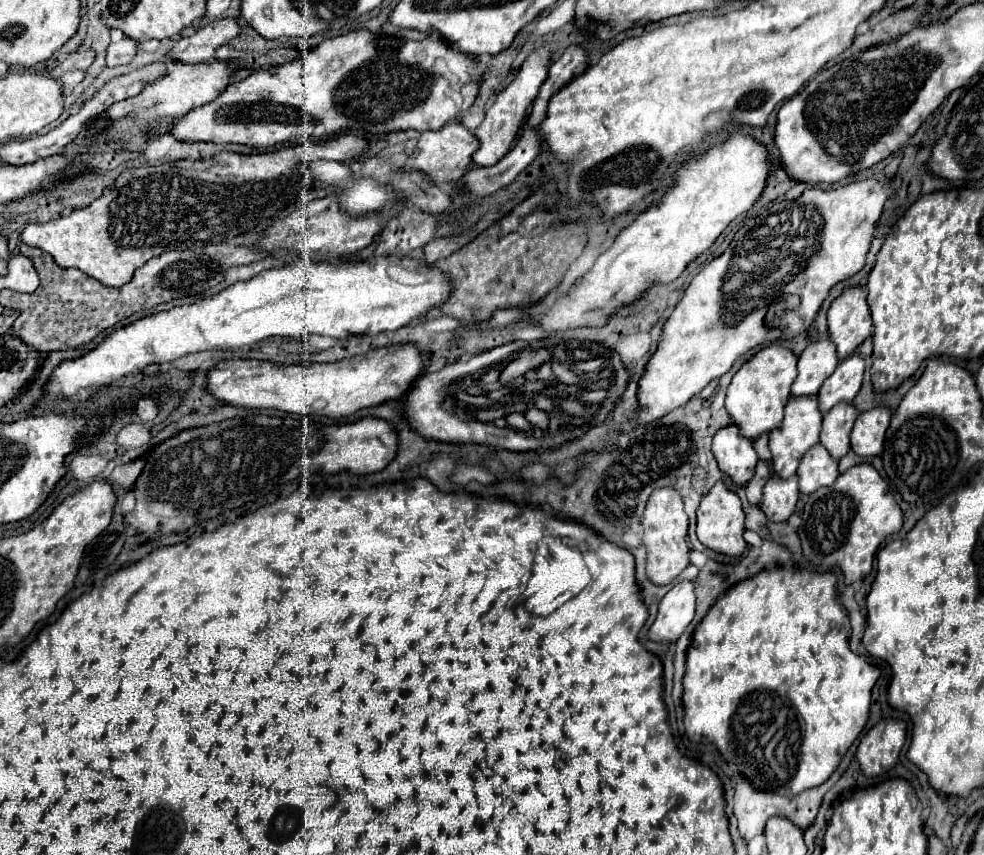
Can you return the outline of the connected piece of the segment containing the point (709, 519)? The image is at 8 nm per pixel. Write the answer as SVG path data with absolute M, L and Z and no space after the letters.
M718 481L700 501L700 507L696 511L698 515L698 525L696 525L696 535L700 543L712 551L740 557L746 551L746 541L742 537L744 533L744 513L740 507L740 497L726 487L724 481Z

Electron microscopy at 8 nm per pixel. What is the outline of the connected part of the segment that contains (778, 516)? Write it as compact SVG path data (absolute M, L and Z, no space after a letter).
M772 475L768 483L764 485L764 497L760 503L760 509L766 513L768 521L780 523L786 521L796 507L798 501L798 475L790 479L782 479L778 475Z

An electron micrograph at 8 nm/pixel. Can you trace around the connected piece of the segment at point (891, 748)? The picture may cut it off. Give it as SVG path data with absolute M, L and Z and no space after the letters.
M880 719L862 739L856 759L866 777L876 777L888 771L900 755L906 741L906 723L900 719Z

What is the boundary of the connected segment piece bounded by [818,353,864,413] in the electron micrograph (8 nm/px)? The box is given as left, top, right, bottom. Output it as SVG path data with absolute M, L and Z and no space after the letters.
M852 353L850 357L842 359L836 367L836 371L822 383L818 391L818 401L822 413L830 411L840 401L852 401L862 385L862 373L864 373L864 359L858 353Z

